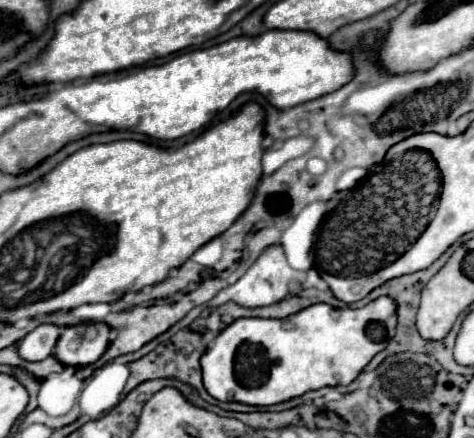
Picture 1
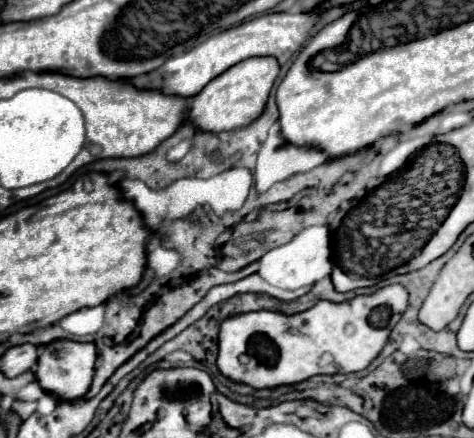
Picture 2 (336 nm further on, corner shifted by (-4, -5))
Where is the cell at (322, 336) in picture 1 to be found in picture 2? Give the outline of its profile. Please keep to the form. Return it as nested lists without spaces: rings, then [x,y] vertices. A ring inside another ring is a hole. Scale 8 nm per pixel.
[[[387,285],[375,295],[359,295],[345,303],[321,301],[297,315],[241,313],[221,323],[217,367],[223,377],[253,389],[295,385],[321,373],[357,373],[379,357],[407,305],[409,293],[405,287]]]

